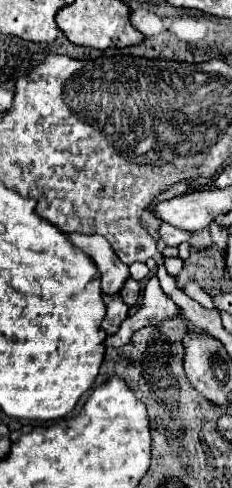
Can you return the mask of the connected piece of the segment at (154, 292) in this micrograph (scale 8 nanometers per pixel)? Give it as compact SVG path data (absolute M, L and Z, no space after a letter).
M152 276L148 280L148 284L144 286L142 304L140 304L138 312L128 316L120 324L118 332L104 340L104 346L106 348L122 348L130 342L130 338L136 330L140 330L142 326L148 326L148 324L160 324L162 320L172 318L172 314L176 314L176 312L178 312L178 306L162 292L158 278Z

